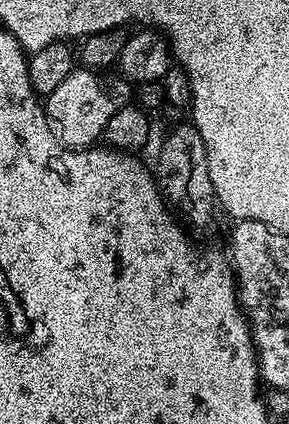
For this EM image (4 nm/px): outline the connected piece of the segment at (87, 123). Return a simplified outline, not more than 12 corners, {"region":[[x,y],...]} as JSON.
{"region":[[74,68],[46,96],[61,146],[99,143],[129,80]]}

